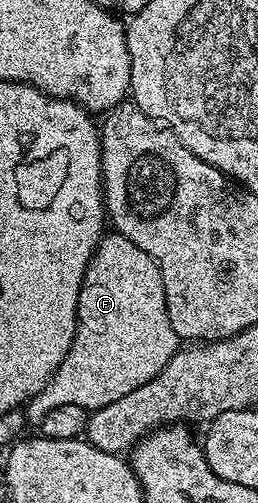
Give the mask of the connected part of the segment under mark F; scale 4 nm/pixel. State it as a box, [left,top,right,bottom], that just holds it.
[25,231,181,423]

